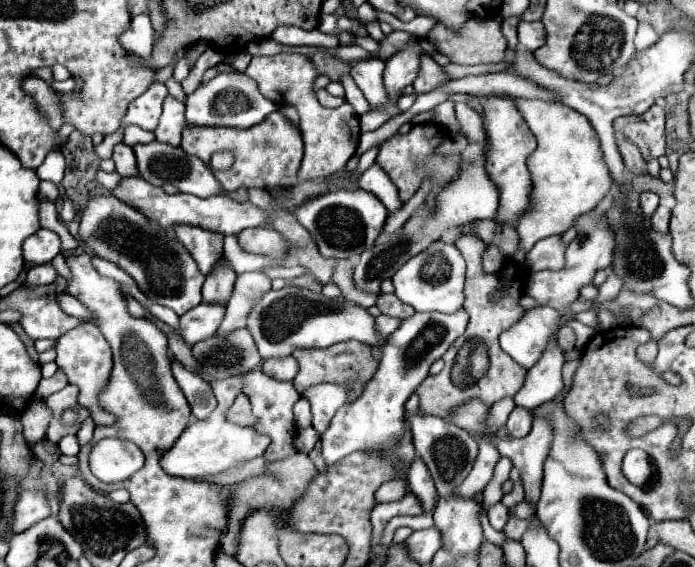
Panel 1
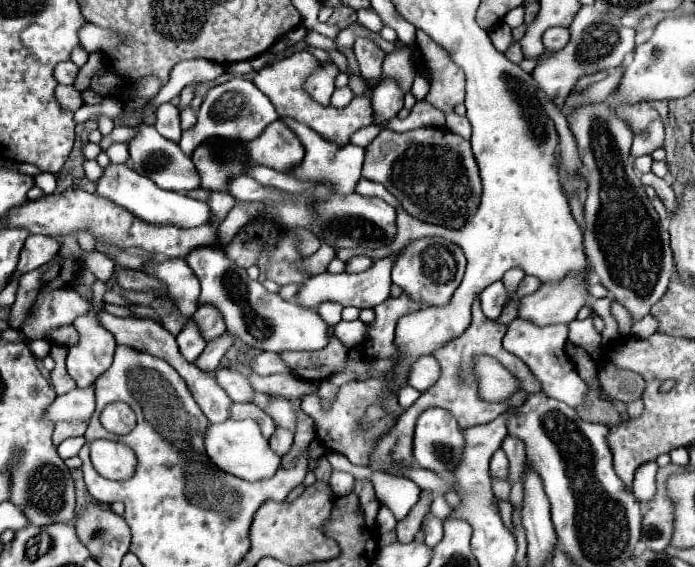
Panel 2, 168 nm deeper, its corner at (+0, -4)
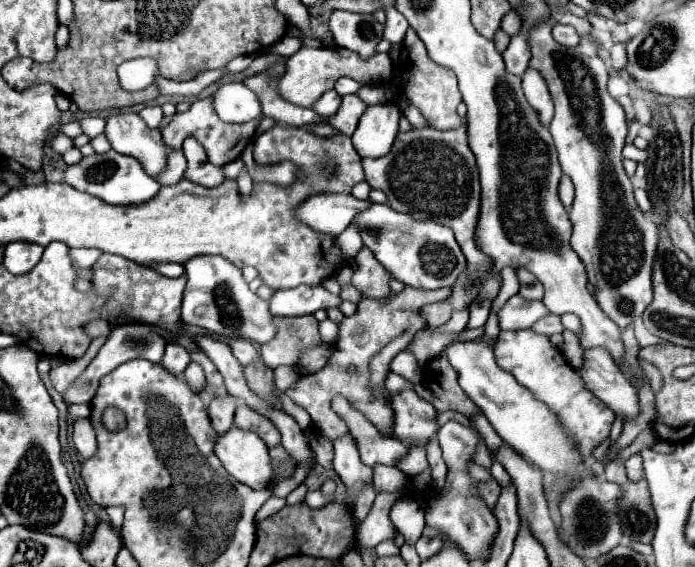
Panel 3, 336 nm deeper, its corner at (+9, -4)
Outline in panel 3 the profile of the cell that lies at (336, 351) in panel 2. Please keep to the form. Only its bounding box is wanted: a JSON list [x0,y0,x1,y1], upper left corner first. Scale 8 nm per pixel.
[261,315,321,369]

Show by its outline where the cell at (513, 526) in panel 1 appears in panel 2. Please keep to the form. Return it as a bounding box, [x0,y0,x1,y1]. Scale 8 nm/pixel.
[492,479,511,500]

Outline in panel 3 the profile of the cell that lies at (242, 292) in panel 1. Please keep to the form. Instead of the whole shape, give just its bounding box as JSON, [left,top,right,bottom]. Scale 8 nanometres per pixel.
[183,363,205,391]

